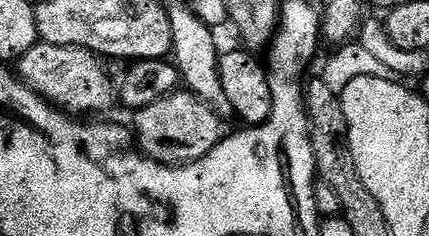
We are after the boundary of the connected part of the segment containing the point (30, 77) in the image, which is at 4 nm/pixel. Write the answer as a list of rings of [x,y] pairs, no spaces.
[[[39,41],[16,60],[16,74],[55,107],[75,117],[90,117],[93,111],[106,111],[116,103],[116,83],[110,80],[105,65],[86,47],[48,45]]]

